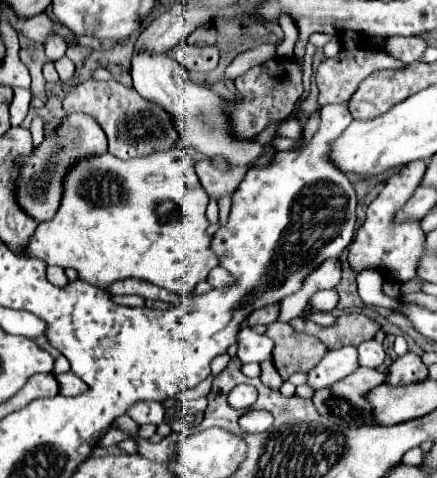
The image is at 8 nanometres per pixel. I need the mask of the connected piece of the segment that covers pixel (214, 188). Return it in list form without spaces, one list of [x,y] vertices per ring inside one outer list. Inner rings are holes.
[[[196,158],[194,166],[196,166],[196,174],[200,178],[200,184],[204,186],[208,196],[214,196],[214,198],[234,192],[234,188],[240,184],[240,180],[246,174],[244,168],[232,166],[232,164],[228,164],[230,172],[222,172],[216,166],[212,166],[210,158]]]

